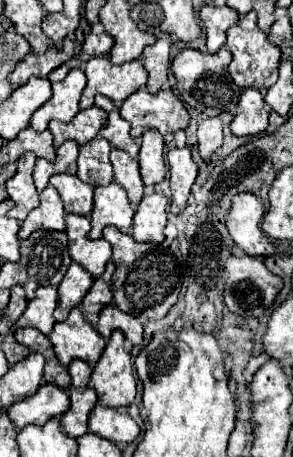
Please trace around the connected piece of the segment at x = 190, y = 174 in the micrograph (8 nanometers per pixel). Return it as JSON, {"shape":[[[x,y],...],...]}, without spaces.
{"shape":[[[170,148],[168,164],[170,164],[170,190],[172,190],[170,212],[180,214],[186,208],[190,186],[198,176],[198,166],[192,162],[190,148],[182,148],[182,150]]]}

